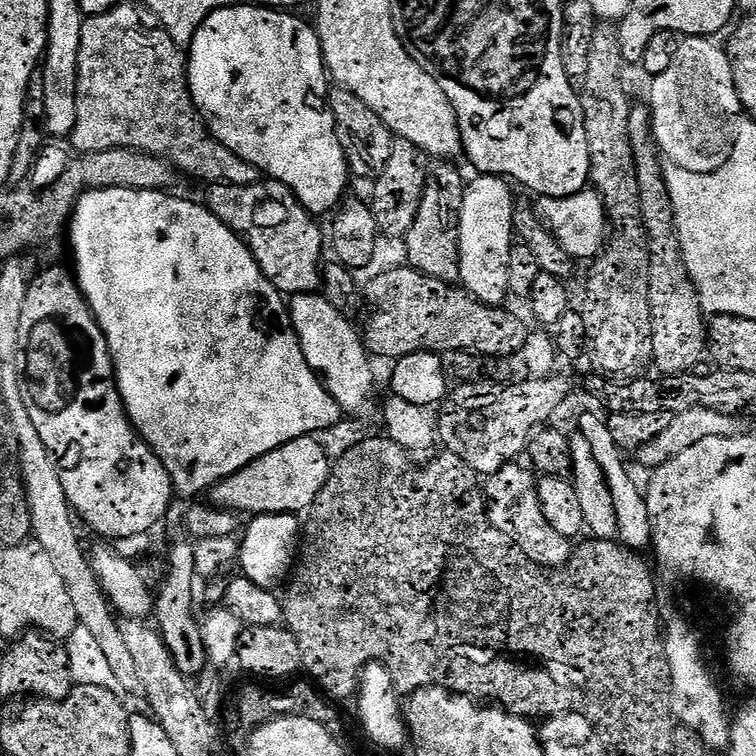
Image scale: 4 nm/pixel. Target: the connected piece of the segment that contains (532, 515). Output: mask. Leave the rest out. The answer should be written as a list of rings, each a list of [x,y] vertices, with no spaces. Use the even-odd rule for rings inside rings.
[[[507,464],[490,476],[483,485],[485,511],[496,529],[506,534],[508,540],[531,561],[548,568],[564,567],[574,554],[573,541],[560,533],[546,520],[542,511],[539,483],[535,473],[520,464]]]

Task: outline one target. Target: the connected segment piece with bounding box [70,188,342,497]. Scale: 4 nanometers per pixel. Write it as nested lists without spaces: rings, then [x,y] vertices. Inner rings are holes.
[[[93,188],[85,192],[76,203],[76,210],[70,221],[70,236],[72,232],[76,283],[80,285],[80,292],[106,334],[116,385],[128,418],[138,435],[154,450],[162,466],[166,466],[175,495],[180,497],[196,496],[204,491],[207,493],[221,480],[242,470],[250,462],[270,454],[270,450],[278,450],[278,446],[294,438],[321,434],[320,432],[326,431],[327,428],[334,427],[340,420],[342,409],[340,403],[328,393],[324,381],[306,362],[300,339],[288,319],[285,297],[262,274],[258,262],[252,257],[243,240],[232,233],[203,203],[195,204],[192,200],[183,200],[180,196],[172,195],[176,194],[129,188]]]

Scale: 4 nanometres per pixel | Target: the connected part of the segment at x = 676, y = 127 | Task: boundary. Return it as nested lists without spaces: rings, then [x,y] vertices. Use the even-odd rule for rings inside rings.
[[[703,36],[681,39],[673,64],[652,81],[652,135],[667,163],[694,174],[719,170],[736,145],[742,107],[727,51]]]

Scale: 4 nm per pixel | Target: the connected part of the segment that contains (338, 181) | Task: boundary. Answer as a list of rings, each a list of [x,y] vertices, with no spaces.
[[[256,2],[214,10],[186,48],[188,89],[201,118],[222,146],[234,150],[265,177],[281,180],[306,211],[331,213],[345,199],[350,169],[328,108],[330,83],[320,40],[315,27],[296,16],[288,10],[261,8]]]

